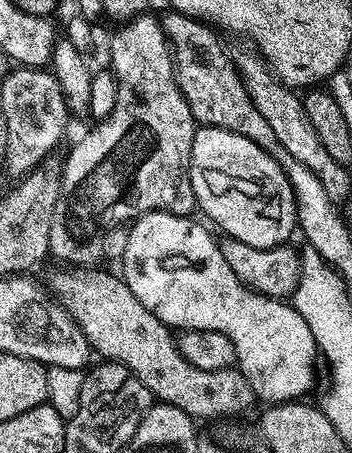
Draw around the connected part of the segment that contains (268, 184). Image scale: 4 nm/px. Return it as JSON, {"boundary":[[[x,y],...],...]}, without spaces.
{"boundary":[[[201,126],[193,133],[193,145],[191,146],[191,158],[189,166],[190,180],[194,184],[194,194],[197,199],[196,207],[202,208],[219,227],[225,231],[224,235],[232,240],[247,242],[247,246],[252,248],[279,248],[286,243],[285,240],[298,227],[296,198],[293,193],[293,188],[289,184],[286,176],[286,169],[279,163],[278,157],[270,156],[268,152],[263,151],[255,142],[251,142],[251,138],[243,138],[243,134],[235,134],[231,130],[223,130],[222,128],[210,128]]]}

